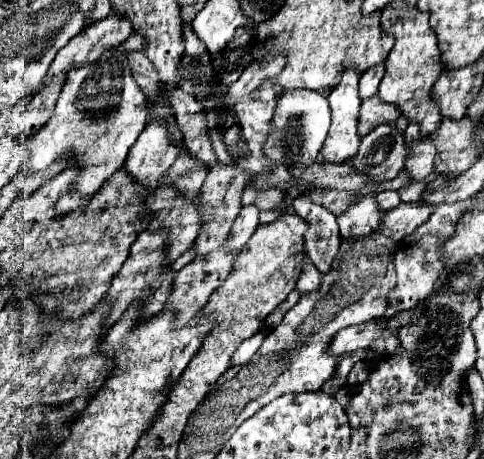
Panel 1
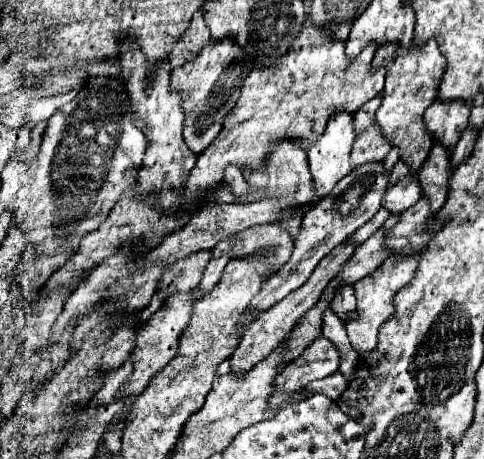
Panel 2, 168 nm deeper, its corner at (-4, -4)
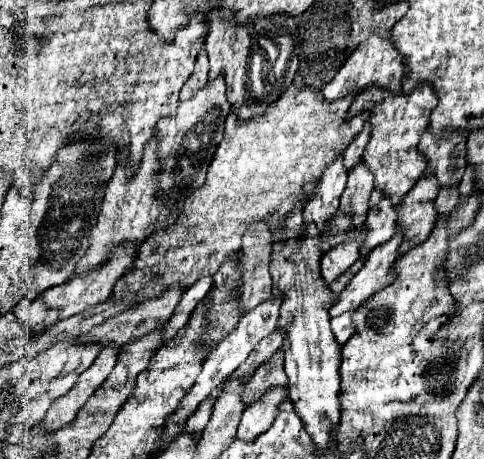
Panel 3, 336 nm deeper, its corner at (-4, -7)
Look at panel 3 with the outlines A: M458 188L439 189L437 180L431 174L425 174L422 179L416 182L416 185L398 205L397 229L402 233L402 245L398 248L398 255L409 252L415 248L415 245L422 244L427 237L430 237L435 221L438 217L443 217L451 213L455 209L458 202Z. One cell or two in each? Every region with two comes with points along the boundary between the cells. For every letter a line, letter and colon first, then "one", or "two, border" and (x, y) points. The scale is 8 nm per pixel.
A: two, border (440, 190), (434, 201), (434, 208), (438, 216)

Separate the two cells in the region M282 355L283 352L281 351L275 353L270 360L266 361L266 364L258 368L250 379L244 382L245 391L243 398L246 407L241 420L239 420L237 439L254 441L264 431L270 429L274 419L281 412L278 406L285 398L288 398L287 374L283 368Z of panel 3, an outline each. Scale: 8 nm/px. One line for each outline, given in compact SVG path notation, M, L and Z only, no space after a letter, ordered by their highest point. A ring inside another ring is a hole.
M278 351L254 375L244 382L244 401L249 406L271 388L287 388L287 374L283 368L283 352Z
M271 388L258 401L246 406L239 420L237 439L254 441L270 429L274 419L281 412L278 406L285 398L288 398L287 388Z

